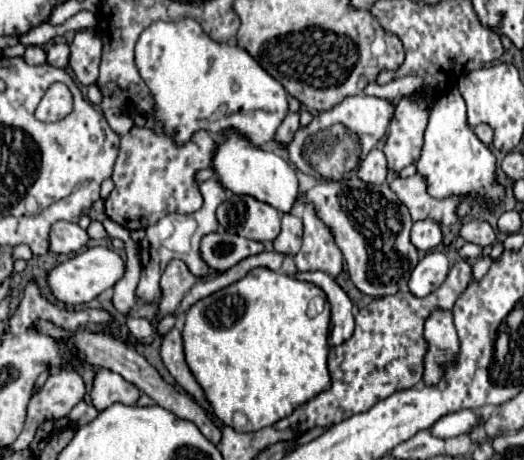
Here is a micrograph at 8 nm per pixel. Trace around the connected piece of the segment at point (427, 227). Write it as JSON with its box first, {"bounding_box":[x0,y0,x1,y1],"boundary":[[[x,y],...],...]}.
{"bounding_box":[410,220,442,252],"boundary":[[[422,220],[422,222],[414,222],[412,226],[412,234],[410,234],[410,242],[420,250],[420,252],[428,252],[432,248],[436,248],[442,240],[442,232],[440,232],[440,224],[434,220]]]}

